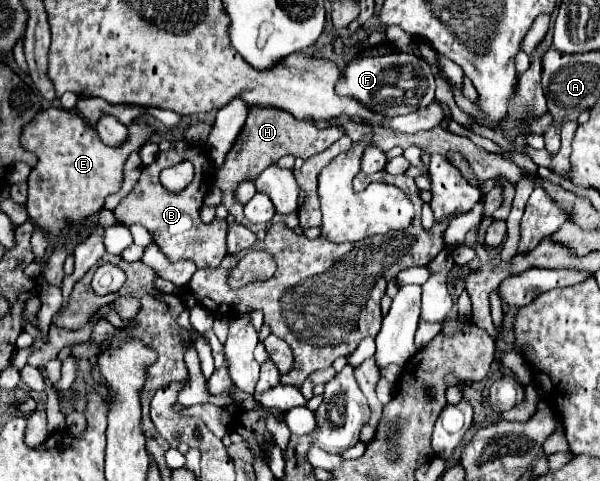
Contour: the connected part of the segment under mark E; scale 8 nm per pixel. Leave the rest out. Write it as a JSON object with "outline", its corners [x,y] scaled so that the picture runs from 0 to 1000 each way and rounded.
{"outline":[[[93,222],[63,231],[63,239],[57,239],[57,247],[37,264],[37,310],[47,310],[63,326],[63,343],[47,368],[50,455],[57,455],[57,464],[77,484],[107,493],[117,480],[110,455],[120,455],[123,468],[133,468],[147,451],[160,447],[170,435],[173,414],[200,397],[203,347],[213,322],[243,301],[253,281],[253,260],[230,243],[213,260],[210,297],[183,306],[170,297],[160,268],[130,243],[127,231]]]}

